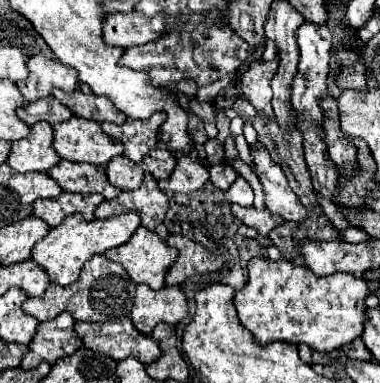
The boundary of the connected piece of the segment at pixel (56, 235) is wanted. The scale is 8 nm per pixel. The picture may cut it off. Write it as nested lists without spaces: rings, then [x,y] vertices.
[[[127,212],[121,216],[111,216],[105,220],[93,220],[93,222],[85,222],[81,214],[71,214],[59,226],[51,228],[49,234],[33,246],[31,258],[37,266],[41,266],[47,272],[51,282],[55,282],[59,286],[69,286],[71,282],[75,282],[79,278],[83,264],[91,256],[103,254],[109,248],[125,244],[137,228],[139,228],[139,218],[133,212]]]

